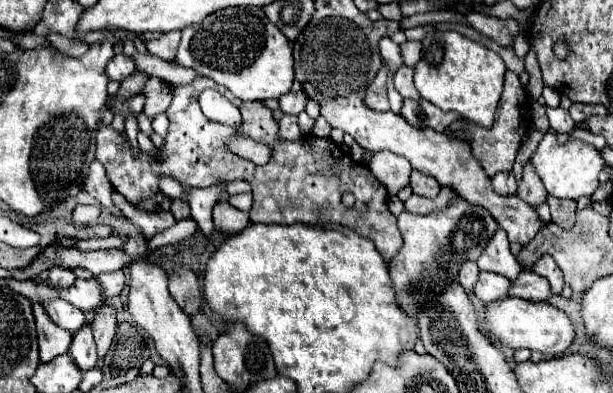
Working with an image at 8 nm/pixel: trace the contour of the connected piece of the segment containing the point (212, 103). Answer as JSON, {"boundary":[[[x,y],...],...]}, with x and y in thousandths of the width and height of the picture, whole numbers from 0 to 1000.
{"boundary":[[[344,226],[331,232],[331,262],[328,267],[331,267],[328,282],[347,308],[357,308],[357,313],[374,318],[374,323],[387,323],[393,308],[390,282],[357,232],[344,232]]]}

